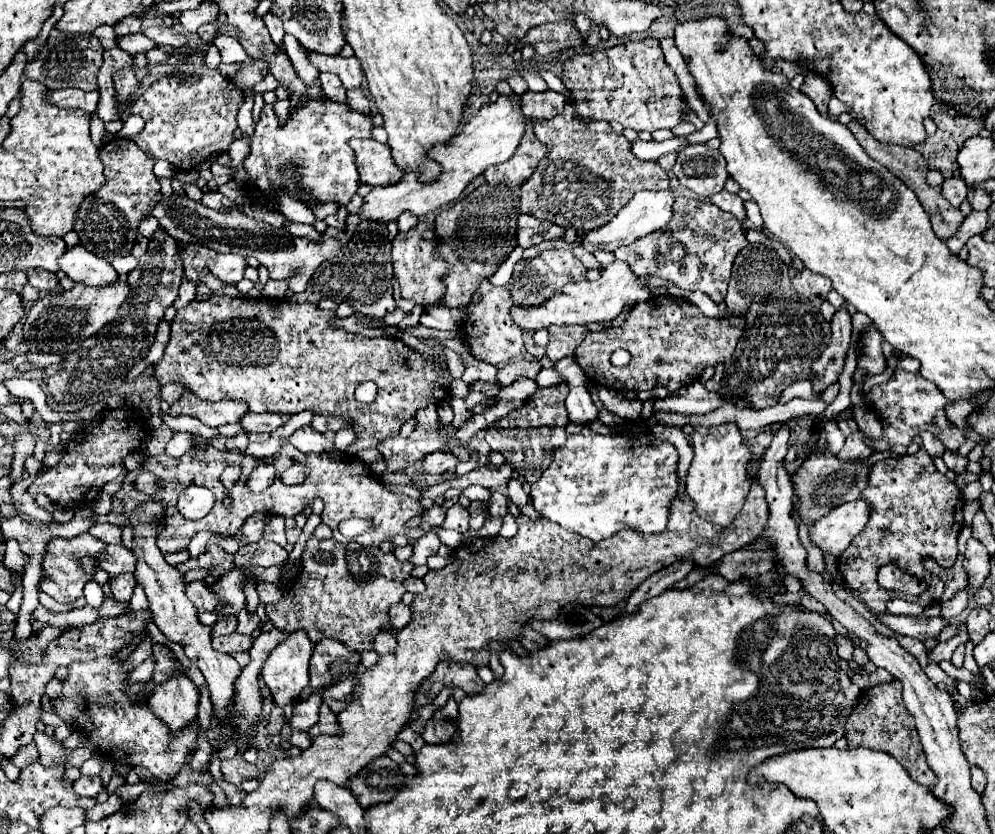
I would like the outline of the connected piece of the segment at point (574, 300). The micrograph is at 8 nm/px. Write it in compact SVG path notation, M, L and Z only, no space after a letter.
M616 260L608 268L602 270L602 276L594 282L582 280L572 282L556 290L554 296L550 296L546 302L538 306L512 306L510 316L522 330L540 330L548 328L552 324L566 326L566 324L588 324L588 322L610 322L614 320L626 306L634 306L640 300L648 300L650 292L644 286L642 278L636 278L634 272L628 268L628 264Z

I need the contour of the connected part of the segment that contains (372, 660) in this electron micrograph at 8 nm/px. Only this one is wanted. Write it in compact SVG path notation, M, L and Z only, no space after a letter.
M368 650L368 652L362 652L360 654L360 664L358 664L358 672L362 672L362 670L368 670L368 668L372 668L376 662L380 660L380 656L374 652L374 650Z

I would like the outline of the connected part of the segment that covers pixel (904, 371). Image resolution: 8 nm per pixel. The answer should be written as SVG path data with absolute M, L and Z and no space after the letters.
M902 356L898 360L890 382L872 388L870 392L864 394L864 398L866 398L866 406L870 410L874 410L874 414L878 414L878 420L882 422L882 430L884 430L882 436L876 440L864 436L864 442L874 452L886 452L896 444L908 446L912 442L912 438L916 436L916 432L924 432L924 430L932 432L938 440L942 440L944 448L950 452L956 452L958 446L966 440L966 436L946 418L944 406L948 404L948 400L936 388L936 384L932 384L930 380L924 380L920 376L920 362L912 360L910 356Z

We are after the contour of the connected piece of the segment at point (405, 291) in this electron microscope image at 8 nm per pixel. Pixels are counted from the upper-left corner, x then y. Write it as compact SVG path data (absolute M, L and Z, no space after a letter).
M420 222L416 228L408 232L400 232L392 242L392 266L396 272L396 280L400 284L402 298L414 300L420 306L436 306L444 296L442 274L448 270L446 262L434 256L434 246L438 244L434 236L434 224Z

